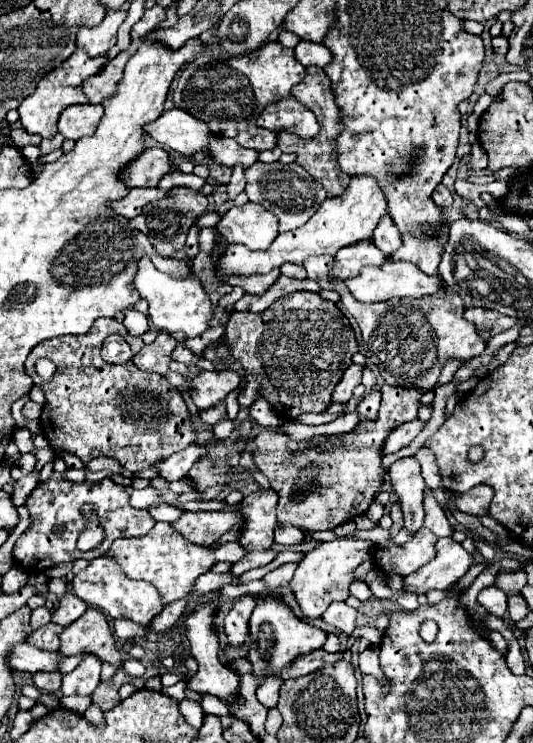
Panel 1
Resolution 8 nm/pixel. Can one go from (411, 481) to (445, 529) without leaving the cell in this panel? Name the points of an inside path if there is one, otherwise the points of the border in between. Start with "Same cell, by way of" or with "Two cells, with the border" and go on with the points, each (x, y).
Two cells, with the border (424, 529), (423, 523), (426, 513), (423, 501), (425, 496)

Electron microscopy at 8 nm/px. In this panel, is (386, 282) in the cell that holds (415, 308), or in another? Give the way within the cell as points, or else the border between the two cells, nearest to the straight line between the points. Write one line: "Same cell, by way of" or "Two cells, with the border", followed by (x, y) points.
Two cells, with the border (345, 280), (351, 295), (357, 301), (362, 301), (363, 303), (376, 303), (405, 297), (422, 299), (437, 293), (442, 284), (444, 284)

